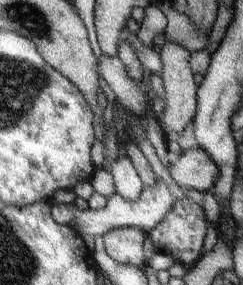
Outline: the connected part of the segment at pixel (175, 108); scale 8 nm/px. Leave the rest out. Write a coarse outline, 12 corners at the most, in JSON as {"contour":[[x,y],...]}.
{"contour":[[161,47],[166,96],[162,132],[182,134],[196,114],[199,86],[191,53]]}

